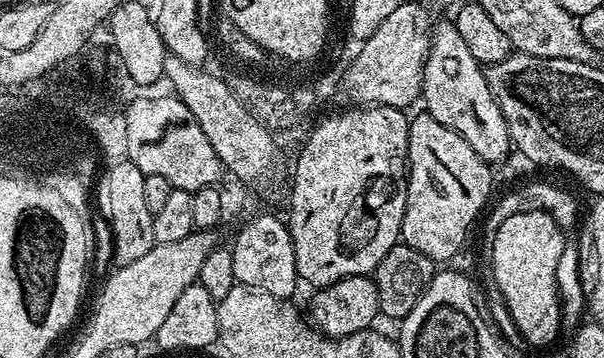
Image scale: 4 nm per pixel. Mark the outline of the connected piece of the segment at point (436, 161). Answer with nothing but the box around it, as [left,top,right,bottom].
[400,113,493,263]

